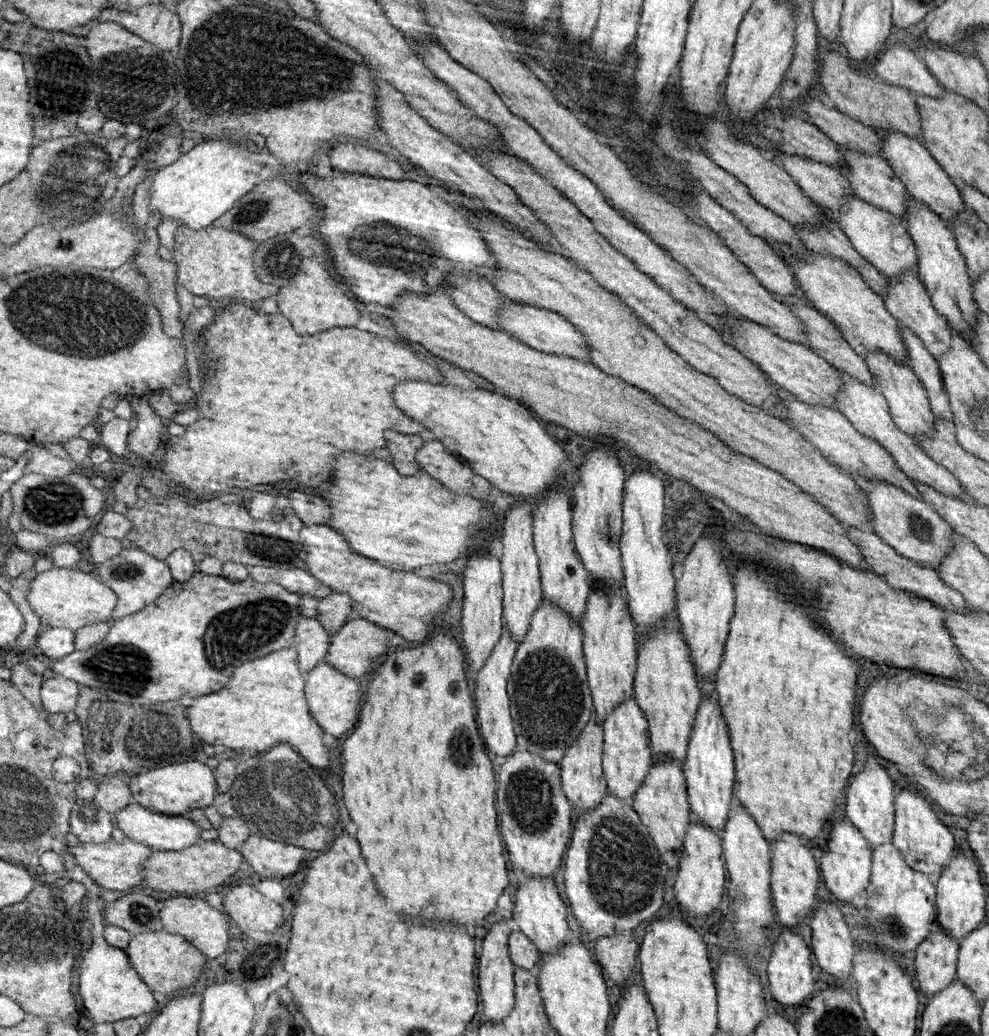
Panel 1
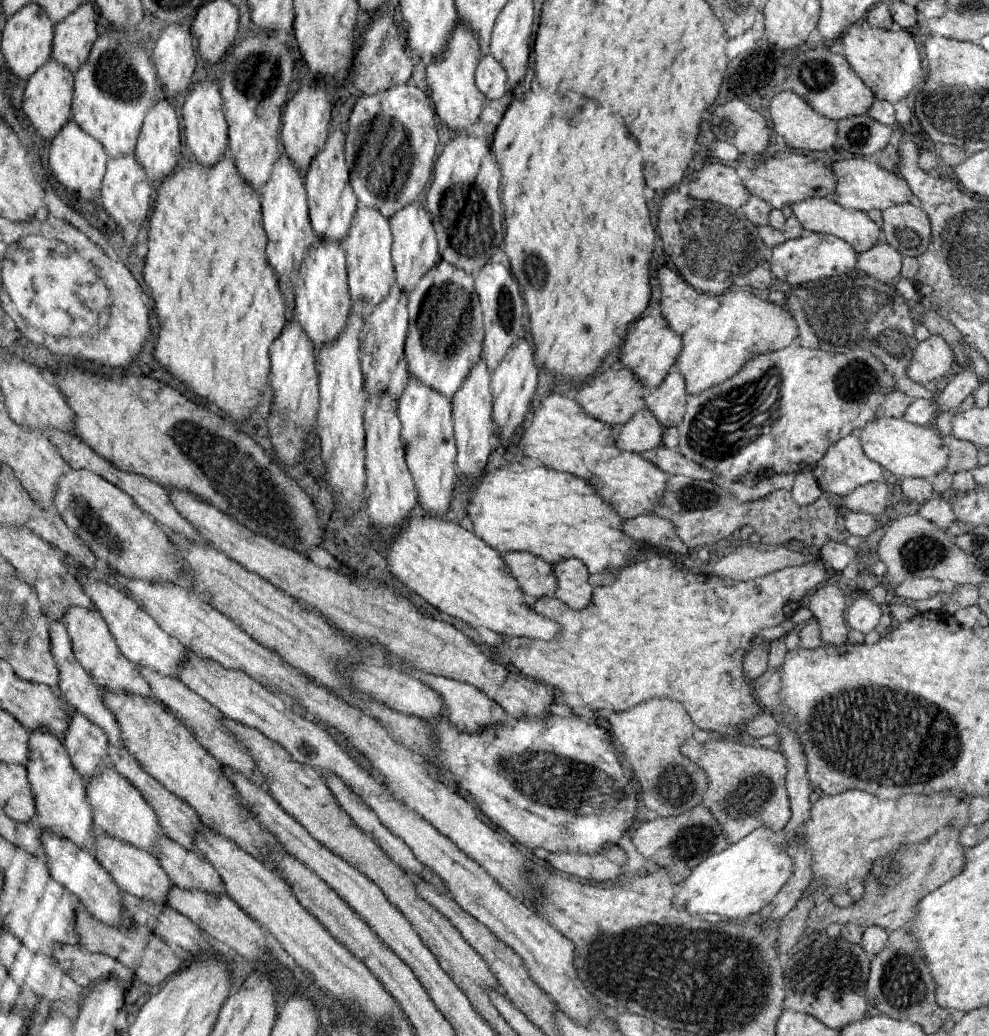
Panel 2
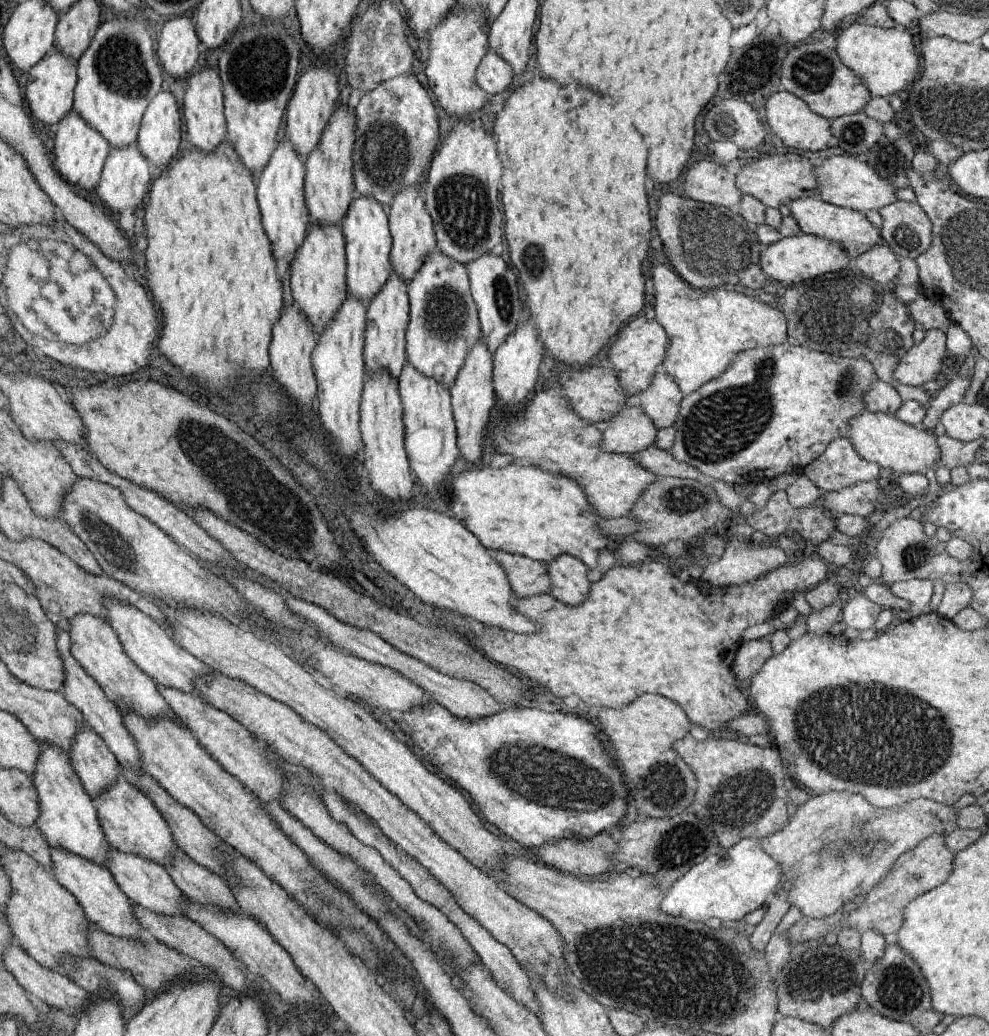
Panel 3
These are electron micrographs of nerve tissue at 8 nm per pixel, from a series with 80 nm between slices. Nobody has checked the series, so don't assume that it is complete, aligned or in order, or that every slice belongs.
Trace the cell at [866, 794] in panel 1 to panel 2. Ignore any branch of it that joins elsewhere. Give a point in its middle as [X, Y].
[126, 192]

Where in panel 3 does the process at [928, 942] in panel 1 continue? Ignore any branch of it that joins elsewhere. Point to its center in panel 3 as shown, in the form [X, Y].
[76, 30]

